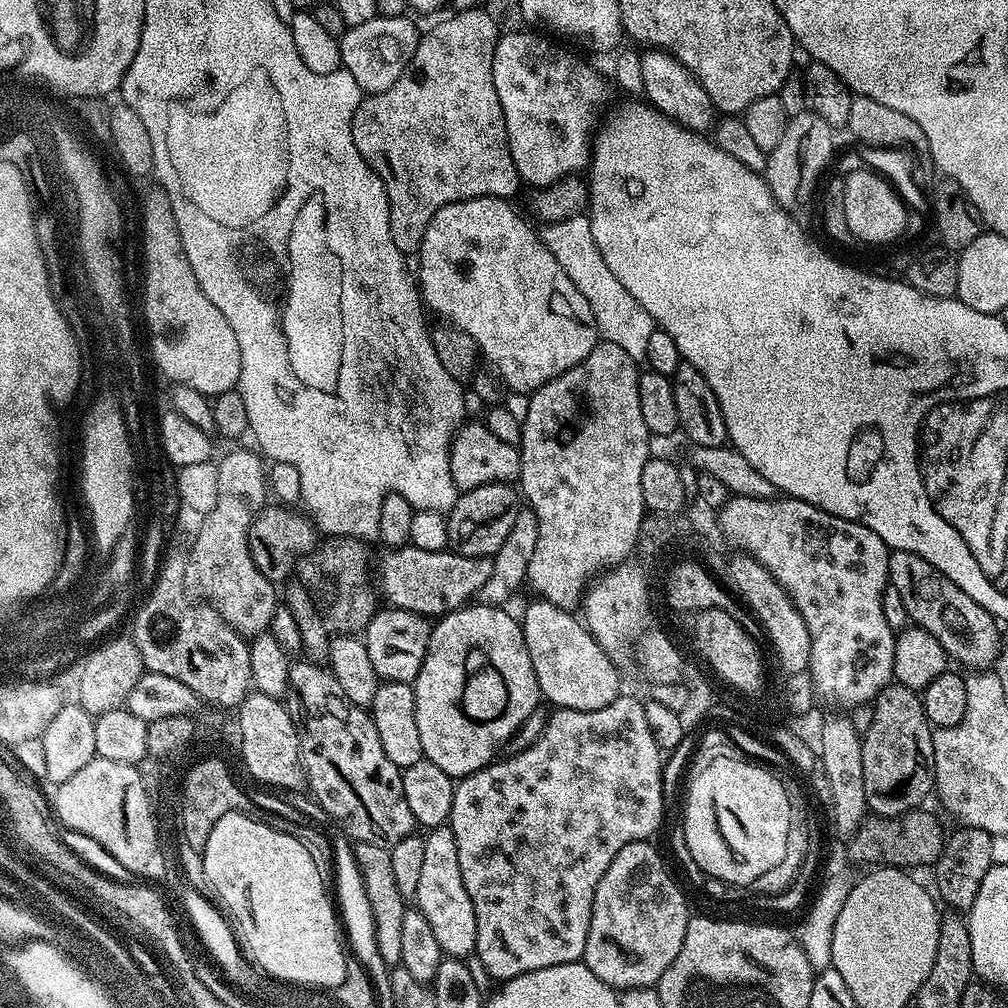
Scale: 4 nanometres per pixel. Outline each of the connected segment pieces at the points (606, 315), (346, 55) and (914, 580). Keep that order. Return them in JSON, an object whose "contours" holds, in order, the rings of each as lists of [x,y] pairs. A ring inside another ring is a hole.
{"contours":[[[[587,215],[566,218],[557,224],[547,225],[543,230],[542,239],[550,254],[554,254],[558,266],[562,266],[570,282],[574,282],[582,298],[590,302],[599,339],[614,346],[622,346],[622,350],[626,350],[626,354],[630,354],[634,361],[646,361],[646,345],[654,330],[650,314],[646,314],[646,310],[634,302],[630,290],[626,290],[626,286],[622,286],[622,282],[610,274],[610,266],[606,266],[600,247],[594,242]]],[[[376,15],[370,22],[349,28],[339,37],[341,65],[354,74],[354,82],[358,82],[361,93],[390,90],[390,86],[394,86],[394,82],[398,82],[398,78],[408,69],[422,35],[421,29],[416,29],[415,22],[408,19],[407,15]]],[[[893,551],[888,558],[891,591],[900,595],[900,604],[908,611],[913,625],[926,629],[953,661],[965,664],[968,670],[988,670],[1000,654],[1001,625],[970,594],[966,594],[950,578],[946,578],[930,562],[913,552]]]]}

